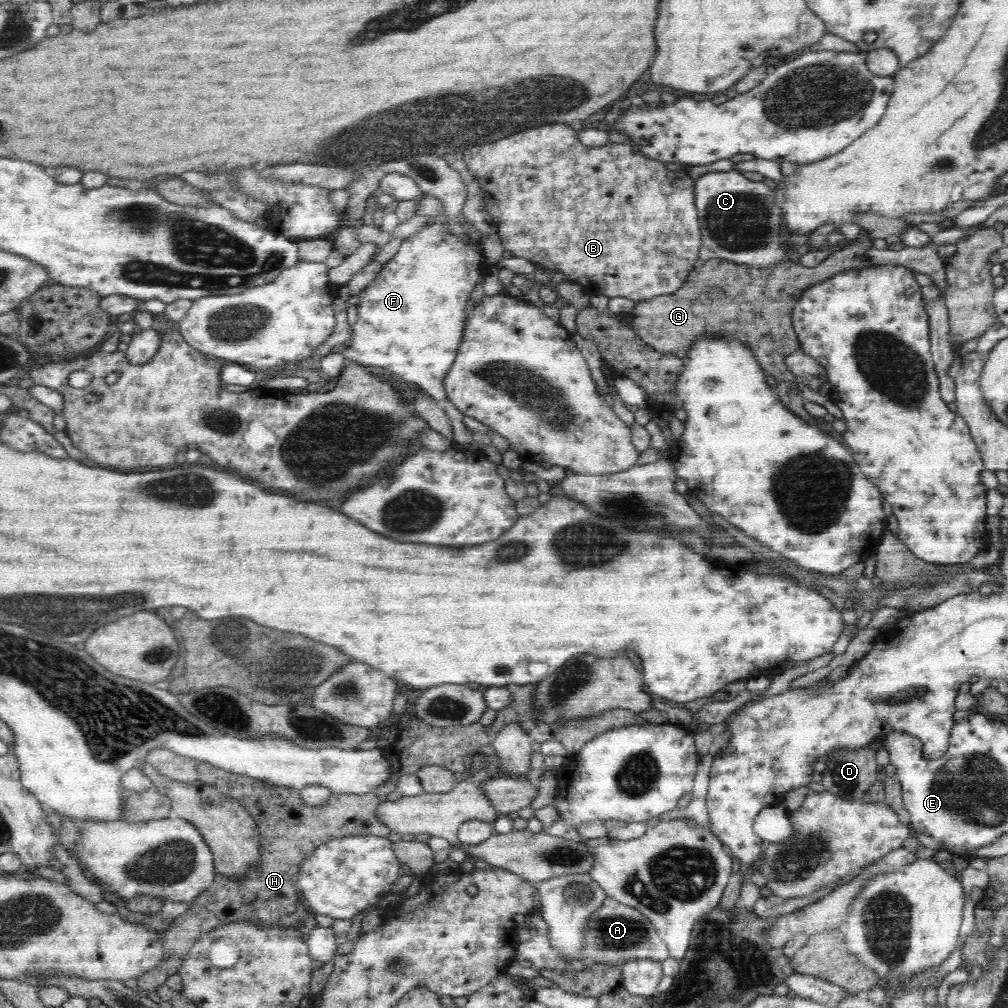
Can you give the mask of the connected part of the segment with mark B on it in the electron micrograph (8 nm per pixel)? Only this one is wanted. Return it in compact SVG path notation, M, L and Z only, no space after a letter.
M552 124L542 128L530 128L508 138L500 138L490 144L468 147L462 151L464 163L468 172L472 173L474 180L480 185L484 199L489 201L494 215L494 227L498 230L497 236L505 250L513 252L514 256L525 258L538 268L546 268L554 273L566 274L568 280L583 286L596 286L596 294L605 294L608 297L624 297L635 303L650 300L655 296L664 296L676 292L686 276L693 272L694 265L704 253L700 246L701 232L698 230L699 216L694 196L694 180L690 176L676 174L665 168L664 163L644 157L633 150L631 144L608 144L600 147L586 147L577 138L578 130L572 130L566 124Z

